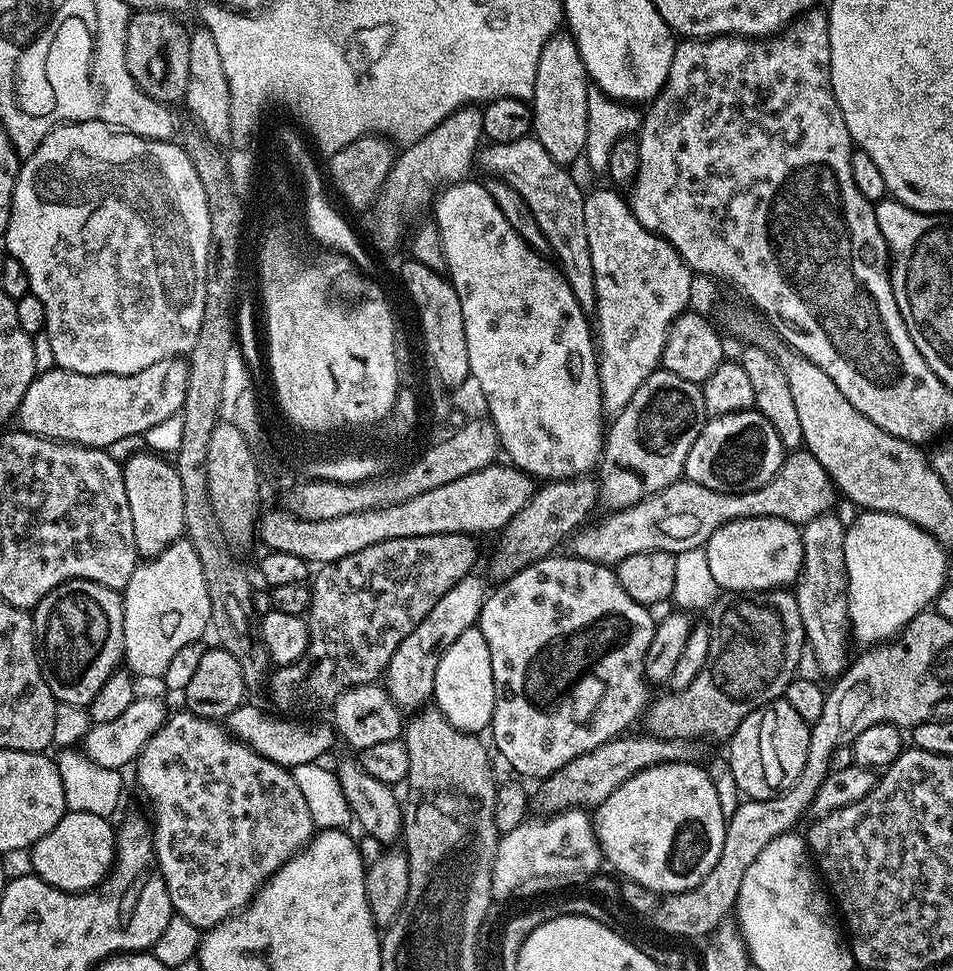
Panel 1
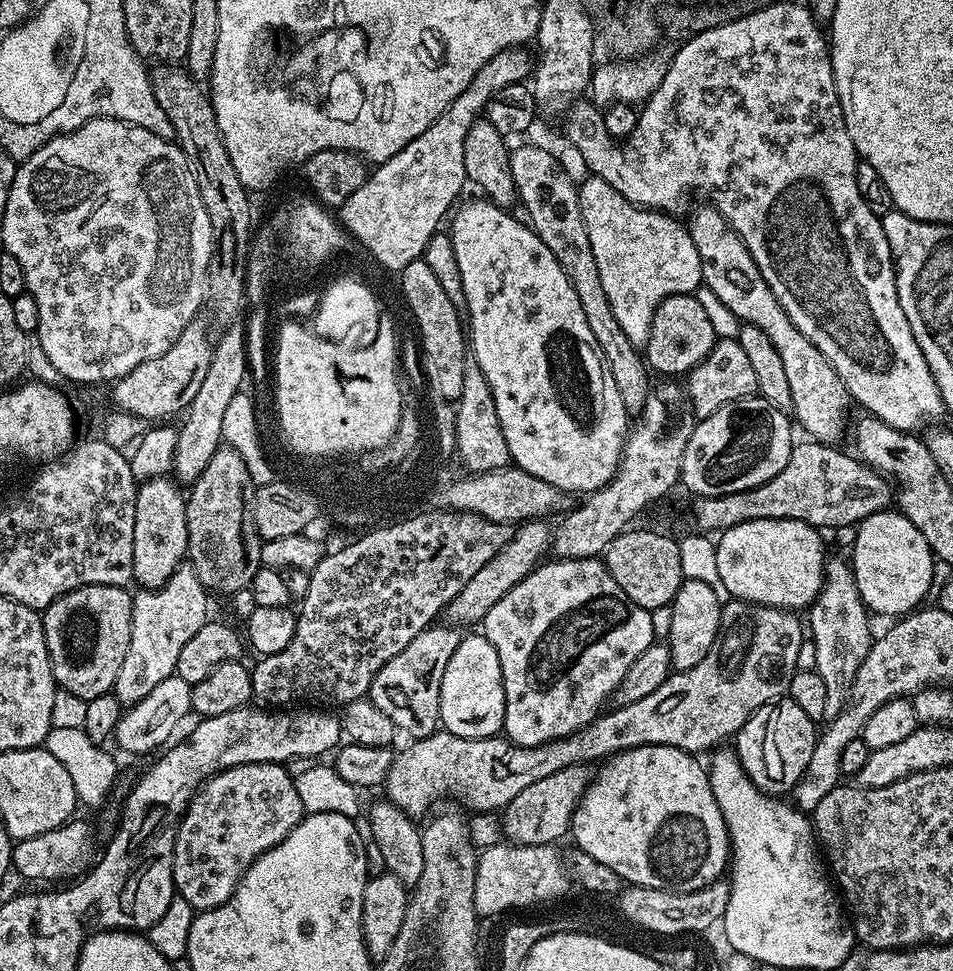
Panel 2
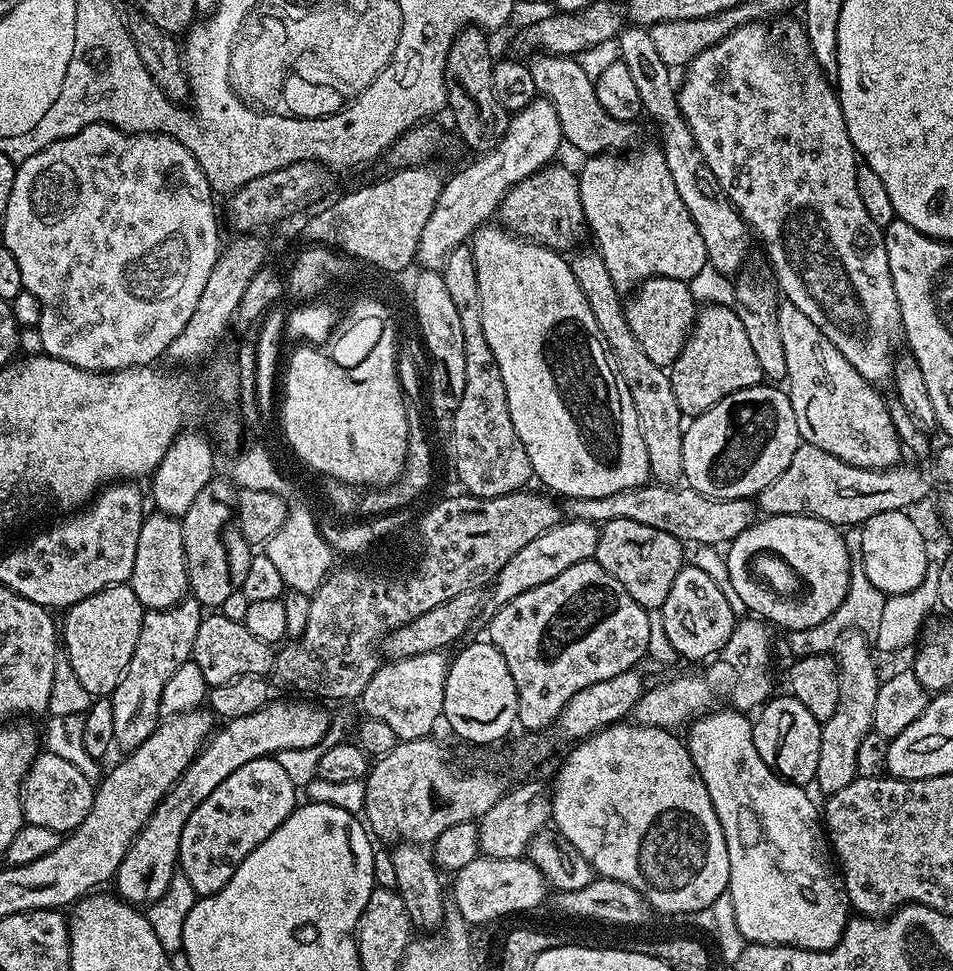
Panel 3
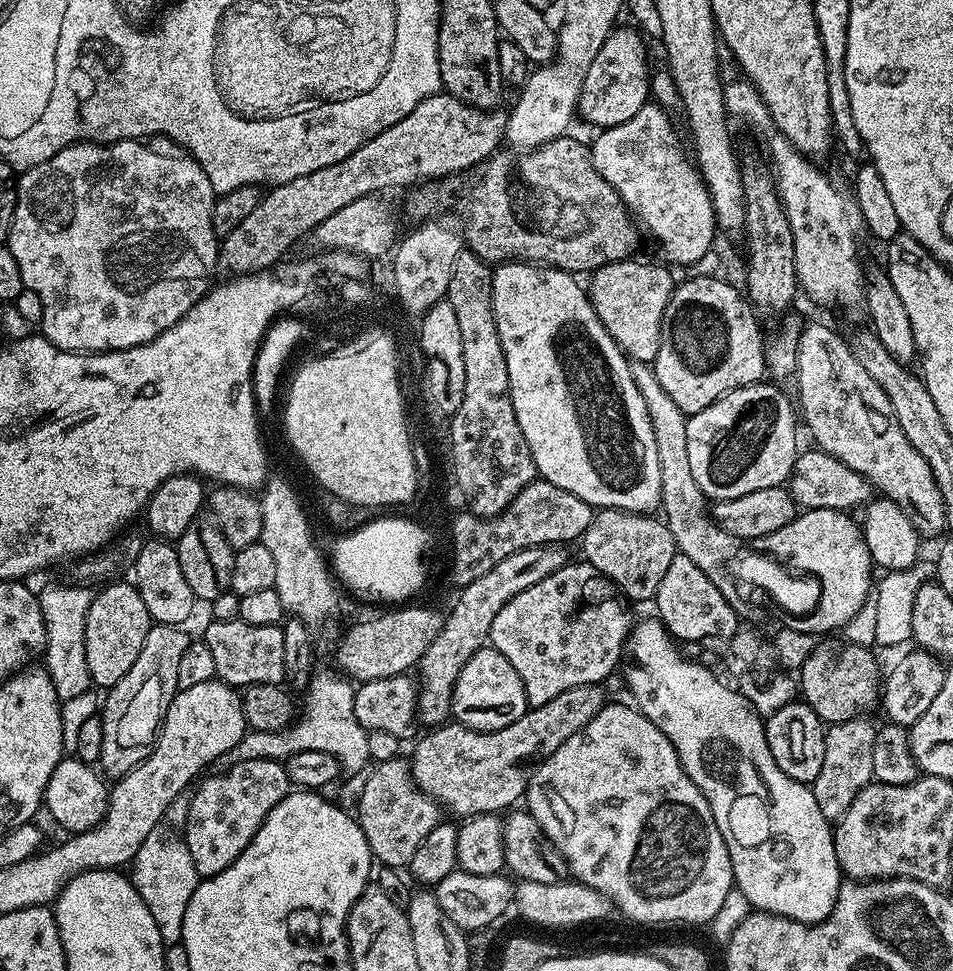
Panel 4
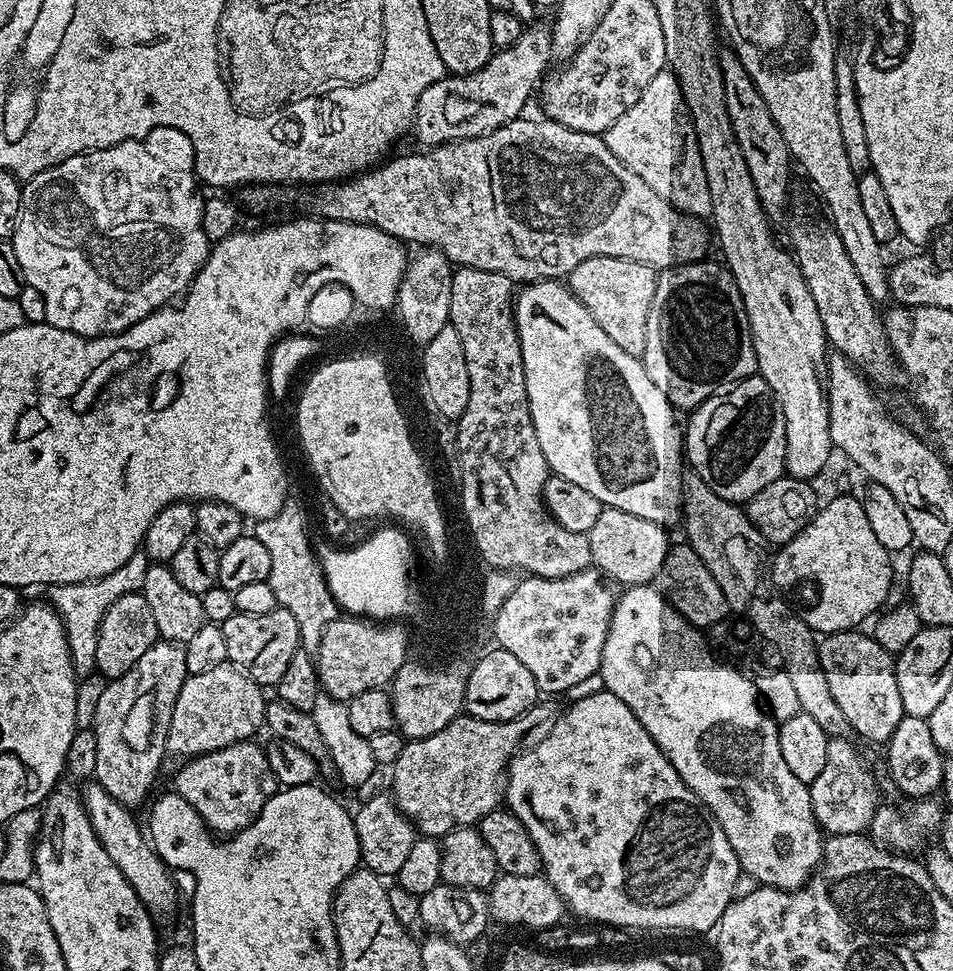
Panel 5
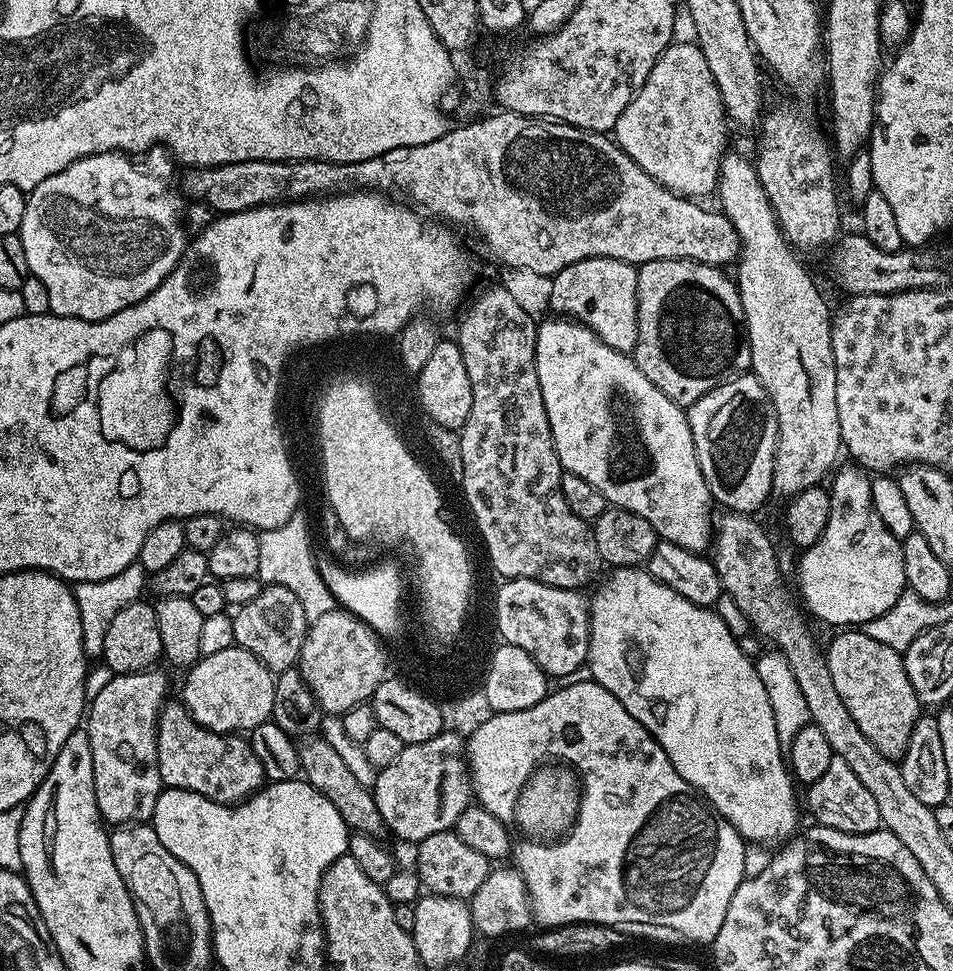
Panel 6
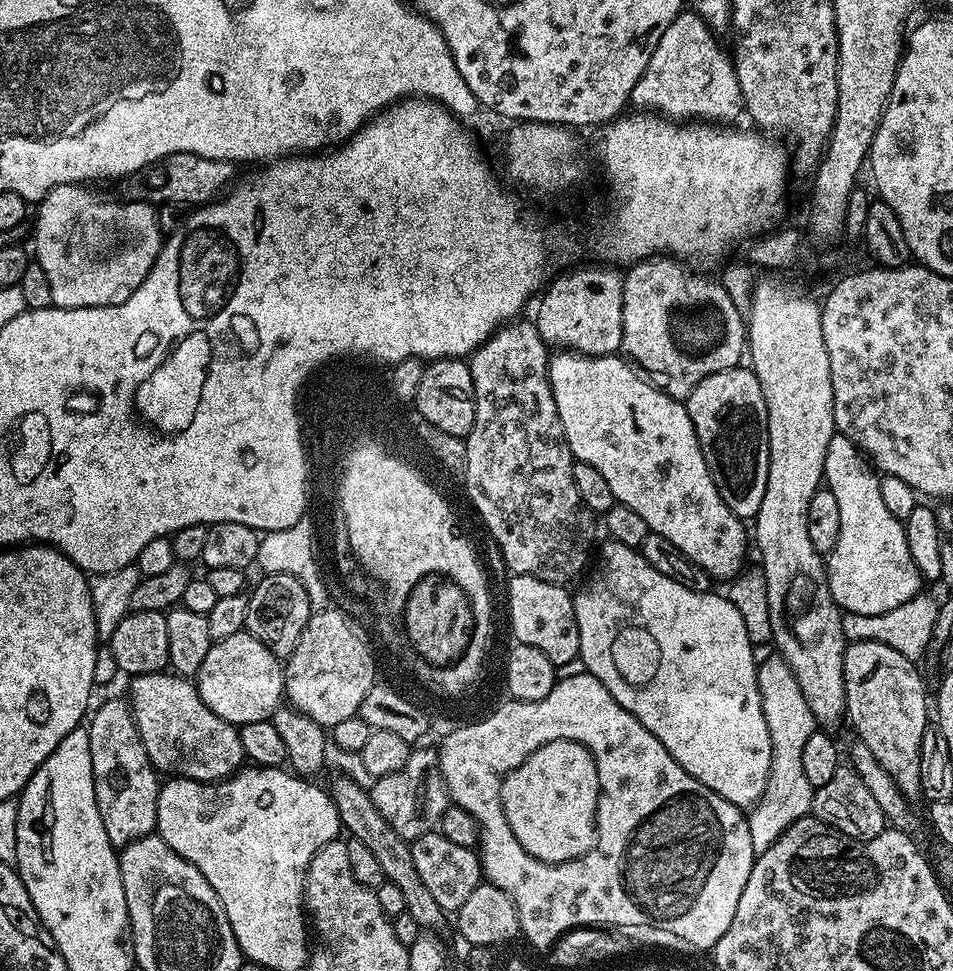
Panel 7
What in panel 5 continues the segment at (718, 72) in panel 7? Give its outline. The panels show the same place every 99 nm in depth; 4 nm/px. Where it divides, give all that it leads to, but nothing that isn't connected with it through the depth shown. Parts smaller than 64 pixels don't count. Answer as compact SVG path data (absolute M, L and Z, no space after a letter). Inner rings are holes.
M670 70L659 72L646 90L642 90L638 102L602 133L606 146L654 194L666 198L680 212L689 216L708 218L712 215L710 190L706 182L706 170L700 157L696 131L688 114L688 107L682 98L682 90Z

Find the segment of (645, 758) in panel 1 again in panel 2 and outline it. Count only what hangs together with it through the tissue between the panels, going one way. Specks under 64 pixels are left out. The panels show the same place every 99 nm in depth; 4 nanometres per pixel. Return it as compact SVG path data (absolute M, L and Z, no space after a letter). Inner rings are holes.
M574 764L531 783L502 812L503 835L513 844L555 845L572 828L574 810L582 803L593 773L588 764Z

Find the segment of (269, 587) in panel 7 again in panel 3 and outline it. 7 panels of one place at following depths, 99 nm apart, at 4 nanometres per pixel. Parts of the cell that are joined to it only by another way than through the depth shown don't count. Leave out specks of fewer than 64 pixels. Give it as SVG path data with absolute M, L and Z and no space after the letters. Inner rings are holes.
M208 614L201 619L190 657L210 686L229 684L240 676L267 677L271 673L273 659L273 645L254 638L243 623L230 622L230 618L219 614Z

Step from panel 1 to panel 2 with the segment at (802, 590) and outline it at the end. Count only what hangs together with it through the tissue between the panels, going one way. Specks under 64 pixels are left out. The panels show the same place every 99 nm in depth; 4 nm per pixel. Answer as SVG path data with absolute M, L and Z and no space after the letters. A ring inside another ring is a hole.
M836 556L824 565L824 587L816 596L816 601L807 609L806 628L810 633L810 648L816 659L814 670L824 683L824 707L828 710L843 708L848 698L848 689L852 679L862 666L866 654L872 648L874 631L868 625L870 613L865 608L858 594L856 579L852 573L852 565L847 559Z

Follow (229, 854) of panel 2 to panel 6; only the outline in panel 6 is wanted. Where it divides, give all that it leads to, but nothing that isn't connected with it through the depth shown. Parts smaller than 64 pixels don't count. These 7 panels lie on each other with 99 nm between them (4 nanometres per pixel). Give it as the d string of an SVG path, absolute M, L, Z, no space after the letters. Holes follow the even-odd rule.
M165 703L156 724L158 774L164 788L202 794L219 804L239 804L266 783L262 762L243 735L212 732L190 715L183 703Z

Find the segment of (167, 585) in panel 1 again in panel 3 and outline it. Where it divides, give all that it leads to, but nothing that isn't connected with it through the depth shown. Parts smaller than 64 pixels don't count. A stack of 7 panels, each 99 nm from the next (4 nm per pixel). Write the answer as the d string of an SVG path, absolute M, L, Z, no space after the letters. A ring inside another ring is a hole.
M185 598L173 608L154 608L145 611L142 618L142 630L138 634L138 646L134 646L134 654L130 658L130 666L126 666L124 676L118 682L118 686L112 691L110 697L112 702L112 717L114 718L114 738L117 749L131 750L142 746L150 734L154 734L157 724L162 717L160 715L160 699L162 690L170 681L174 674L183 663L190 660L194 638L198 634L198 626L202 619L202 606L196 600Z

